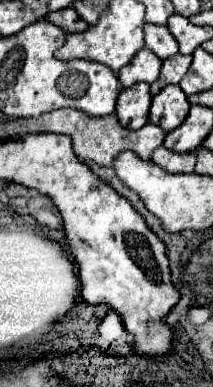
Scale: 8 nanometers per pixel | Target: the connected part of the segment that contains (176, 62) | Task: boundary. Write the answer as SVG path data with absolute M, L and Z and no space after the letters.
M175 54L175 56L163 60L161 74L151 84L151 94L155 96L159 90L163 90L169 84L179 84L179 80L185 76L189 66L191 66L191 56L185 56L185 54Z

